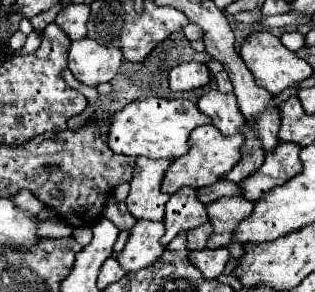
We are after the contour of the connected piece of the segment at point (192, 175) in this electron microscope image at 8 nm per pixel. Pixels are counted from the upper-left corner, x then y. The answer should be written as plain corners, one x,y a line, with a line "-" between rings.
201,125
201,127
197,127
191,133
189,145
191,145
189,147
189,153
185,153
179,159
173,159
171,167
167,169
165,179
163,179
163,185
161,185
161,191
163,193
173,195
175,191
179,191
185,185
199,189
199,187
217,183
239,161
239,157
241,157
241,145
243,145
243,135
241,133
235,133
235,135
225,137
225,135
221,135
221,131
215,125

